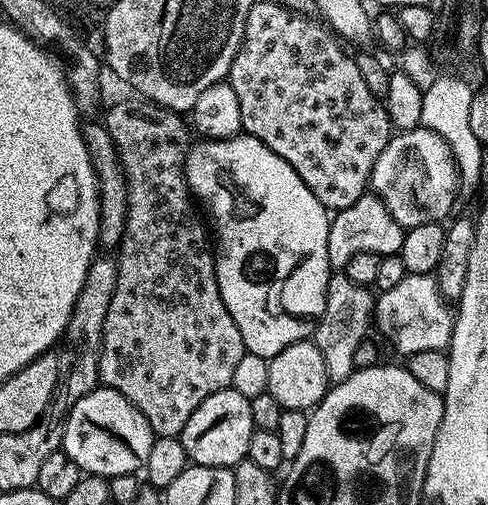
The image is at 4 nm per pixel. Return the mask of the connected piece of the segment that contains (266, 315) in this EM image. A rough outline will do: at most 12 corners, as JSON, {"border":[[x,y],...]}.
{"border":[[247,135],[200,139],[218,291],[272,358],[326,310],[329,210]]}

